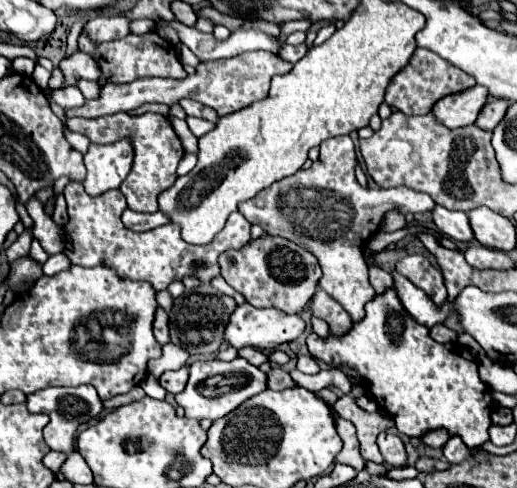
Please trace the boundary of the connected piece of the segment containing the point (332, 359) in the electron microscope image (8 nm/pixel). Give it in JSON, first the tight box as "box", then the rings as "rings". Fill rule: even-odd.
{"box":[307,288,493,448],"rings":[[[395,288],[387,290],[381,296],[375,296],[375,300],[365,306],[365,312],[367,312],[365,318],[353,324],[353,328],[341,338],[329,336],[327,340],[319,340],[315,332],[309,334],[307,336],[309,354],[327,362],[329,366],[337,366],[343,362],[343,364],[349,364],[353,370],[357,370],[361,378],[369,382],[367,384],[369,394],[375,400],[379,400],[381,408],[395,420],[395,426],[401,434],[421,438],[431,430],[445,428],[449,436],[459,436],[469,448],[477,448],[483,442],[487,442],[489,426],[493,424],[491,422],[493,398],[489,396],[489,388],[481,382],[477,374],[477,360],[473,358],[473,354],[459,344],[439,344],[431,340],[429,328],[417,324],[401,308]]]}

